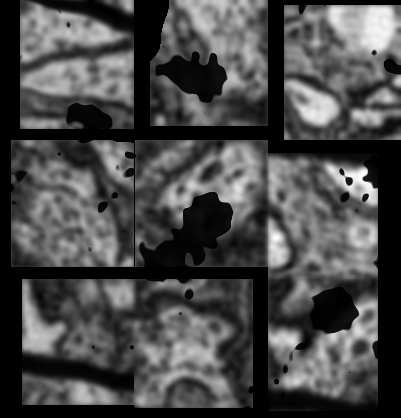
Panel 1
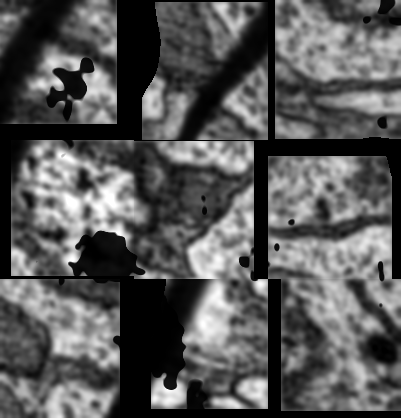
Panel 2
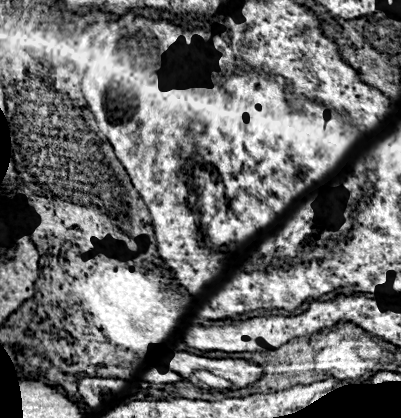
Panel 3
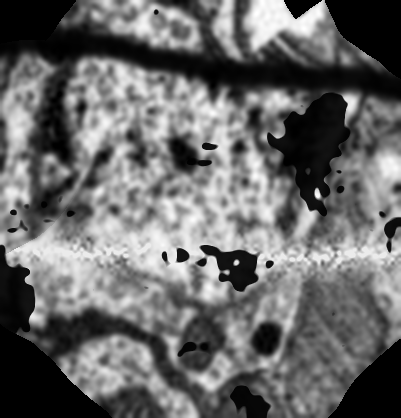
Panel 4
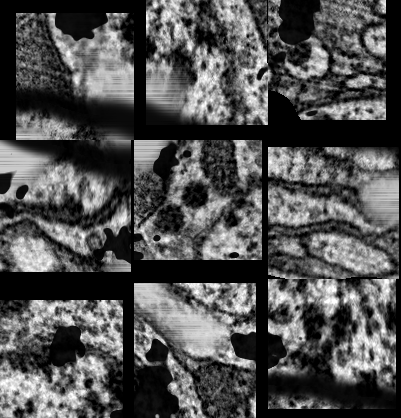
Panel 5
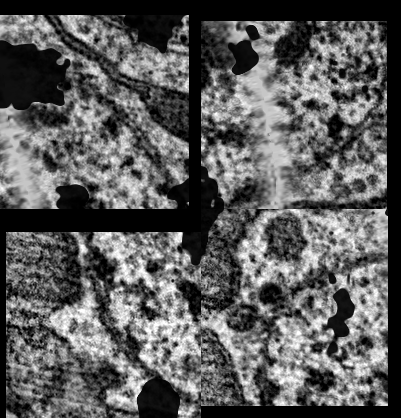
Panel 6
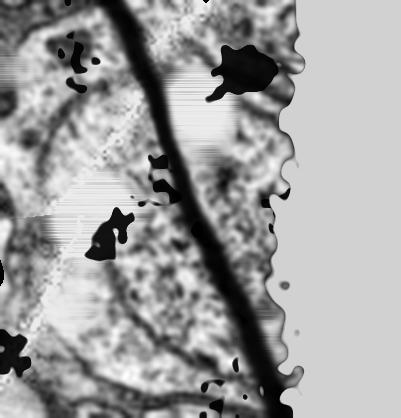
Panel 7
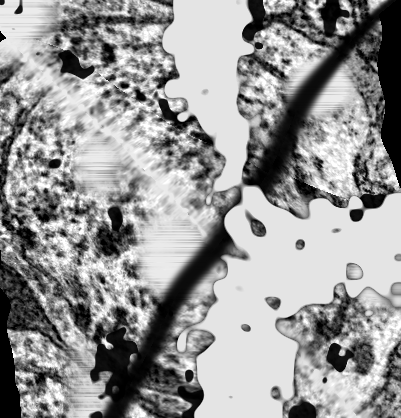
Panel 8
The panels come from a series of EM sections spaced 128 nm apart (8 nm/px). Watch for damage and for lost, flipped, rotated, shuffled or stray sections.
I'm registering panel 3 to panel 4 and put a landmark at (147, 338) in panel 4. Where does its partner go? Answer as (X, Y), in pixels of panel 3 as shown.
(174, 0)

